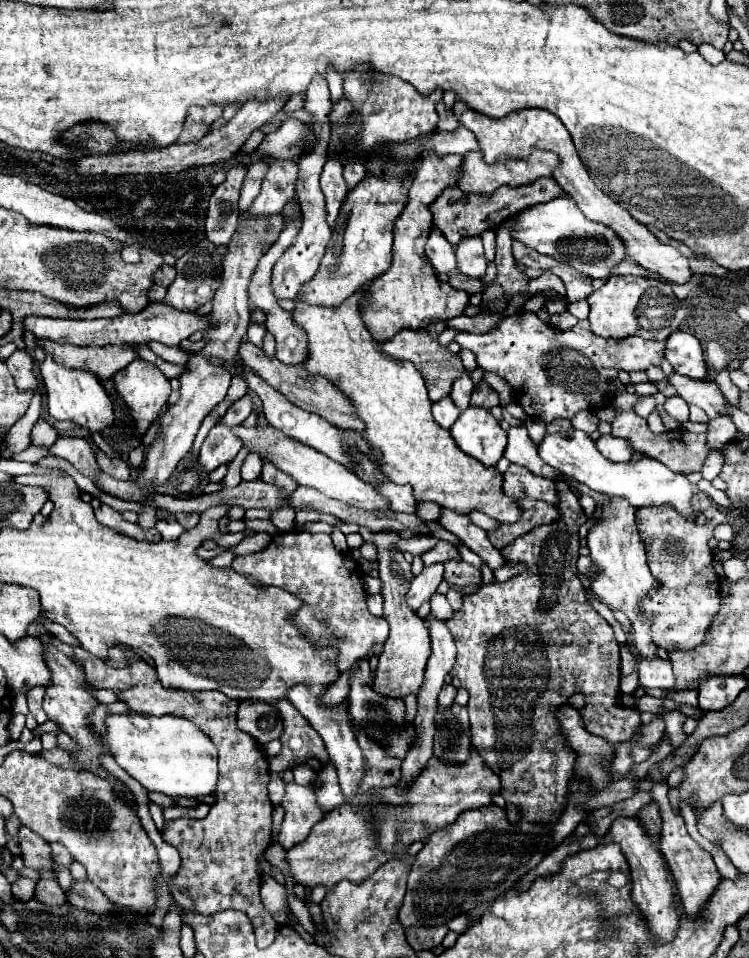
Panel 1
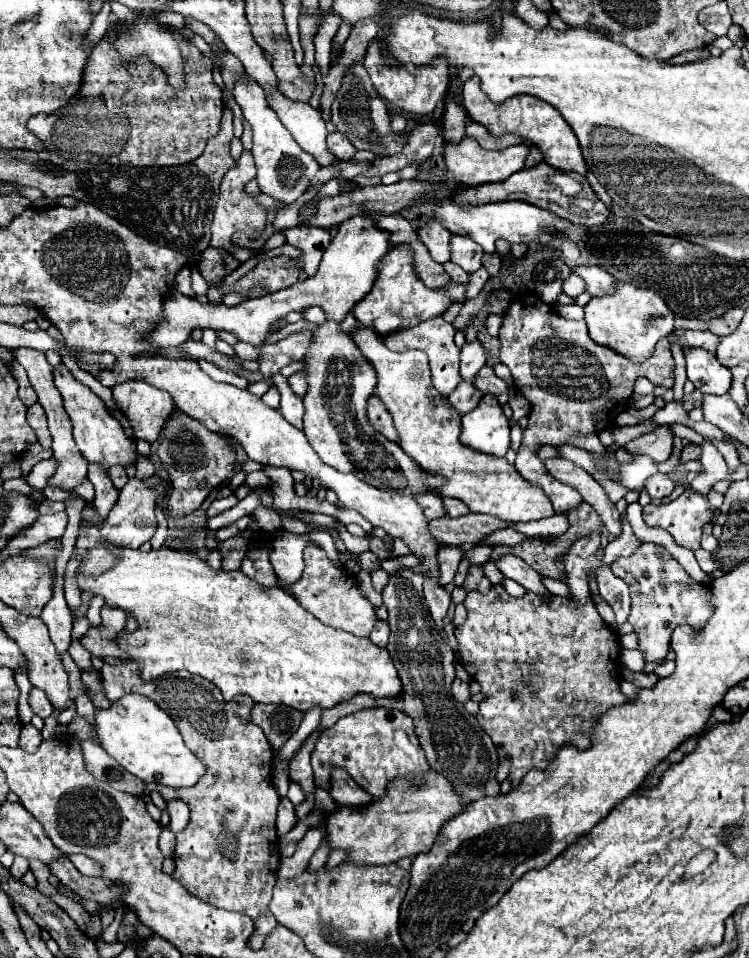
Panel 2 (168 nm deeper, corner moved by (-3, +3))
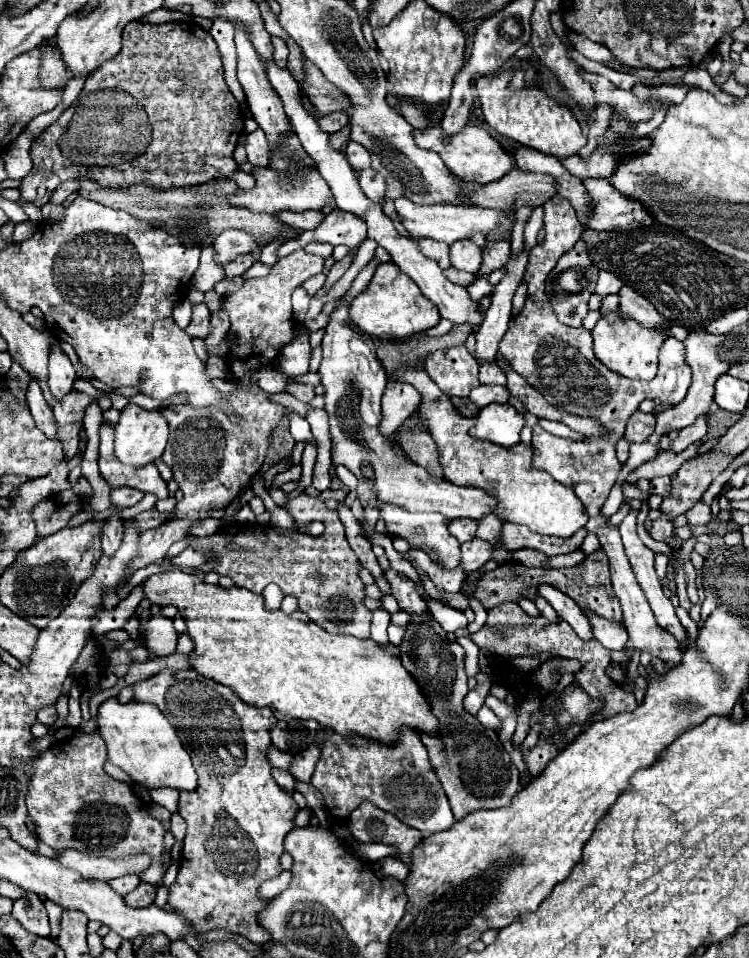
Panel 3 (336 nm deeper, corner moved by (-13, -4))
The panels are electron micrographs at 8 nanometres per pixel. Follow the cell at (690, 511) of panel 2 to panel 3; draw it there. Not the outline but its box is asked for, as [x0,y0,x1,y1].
[685,500,711,528]

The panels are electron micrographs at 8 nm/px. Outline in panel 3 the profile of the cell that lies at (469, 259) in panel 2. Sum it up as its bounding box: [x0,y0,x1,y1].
[449,240,481,274]

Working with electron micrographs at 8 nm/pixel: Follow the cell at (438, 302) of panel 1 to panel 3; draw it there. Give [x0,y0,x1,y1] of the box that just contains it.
[349,262,441,340]

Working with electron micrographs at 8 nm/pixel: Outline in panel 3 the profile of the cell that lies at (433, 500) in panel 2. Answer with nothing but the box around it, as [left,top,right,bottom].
[449,518,477,542]

